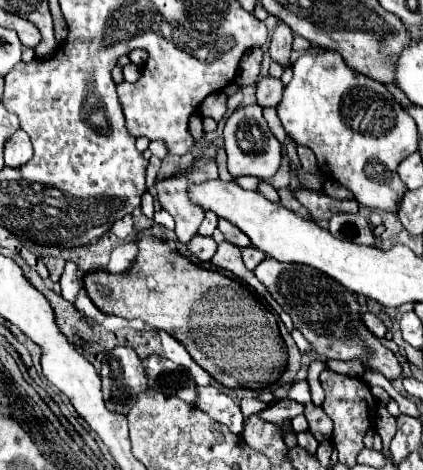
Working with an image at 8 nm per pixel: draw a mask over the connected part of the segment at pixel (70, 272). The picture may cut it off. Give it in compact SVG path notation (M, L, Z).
M66 262L66 268L64 268L64 274L60 278L60 286L62 286L62 298L68 300L68 302L76 302L78 298L78 292L80 292L80 286L78 286L78 278L76 278L76 270L78 266L74 262Z

